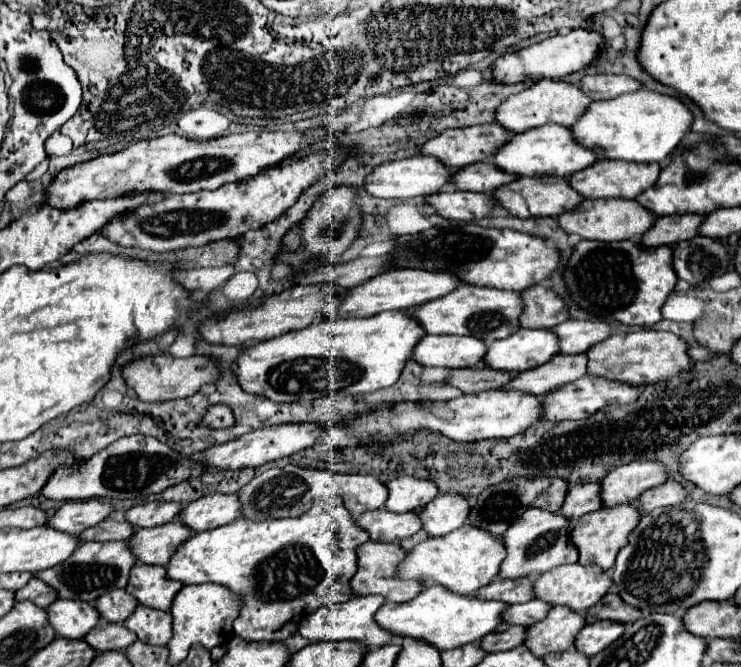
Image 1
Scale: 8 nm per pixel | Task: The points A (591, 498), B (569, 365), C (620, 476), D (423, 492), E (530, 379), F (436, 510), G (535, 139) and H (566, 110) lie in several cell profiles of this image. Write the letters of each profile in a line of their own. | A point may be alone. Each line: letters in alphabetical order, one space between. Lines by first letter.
A
B E
C
D
F
G
H

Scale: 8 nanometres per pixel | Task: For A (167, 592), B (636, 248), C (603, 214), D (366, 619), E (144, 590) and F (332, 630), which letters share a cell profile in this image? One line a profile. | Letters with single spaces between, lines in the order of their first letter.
A E
B
C
D F

